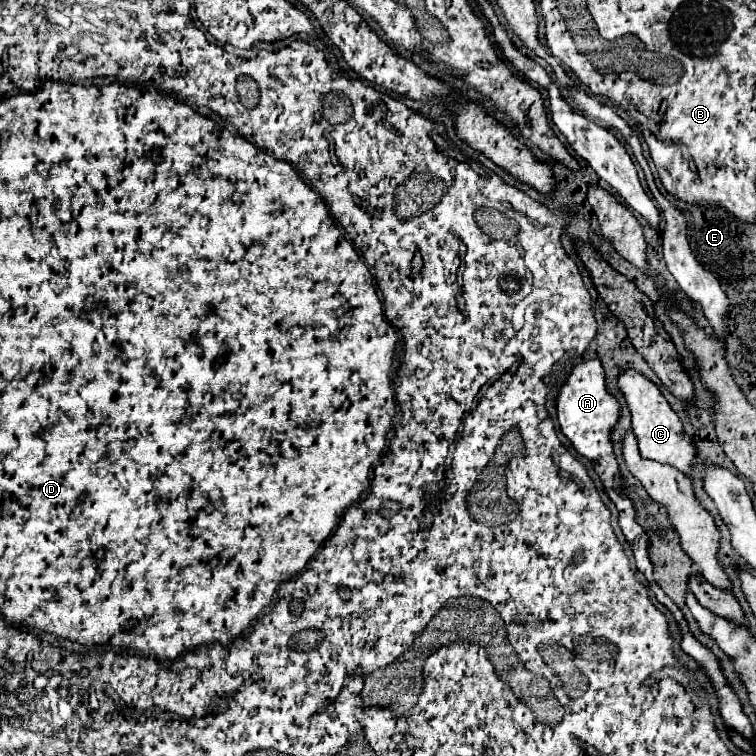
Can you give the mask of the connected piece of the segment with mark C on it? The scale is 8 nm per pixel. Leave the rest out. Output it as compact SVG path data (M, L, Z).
M627 368L619 374L617 386L619 386L621 394L625 396L627 408L631 412L631 428L639 440L639 450L641 450L643 458L671 464L677 470L683 470L685 474L689 474L693 458L695 458L695 446L693 446L691 438L683 432L683 426L681 426L677 414L665 402L663 394L655 386L655 382L645 378L641 372Z

